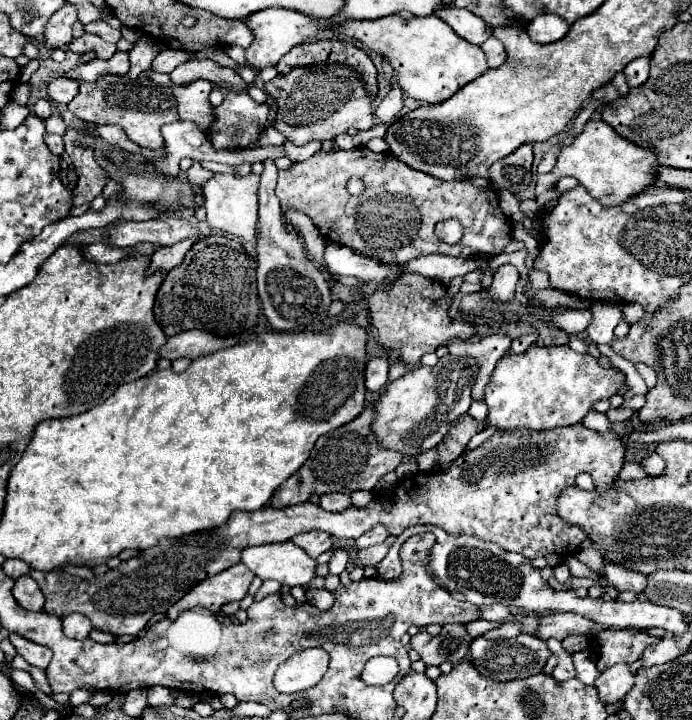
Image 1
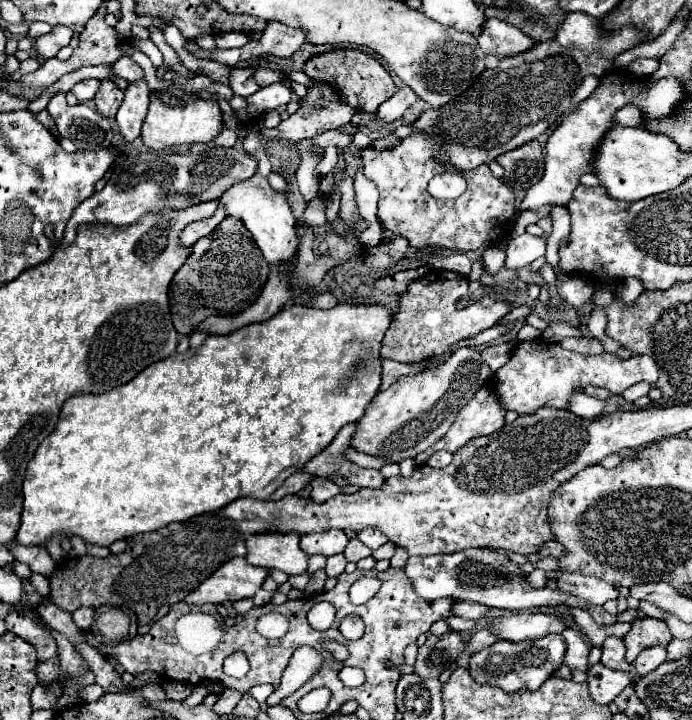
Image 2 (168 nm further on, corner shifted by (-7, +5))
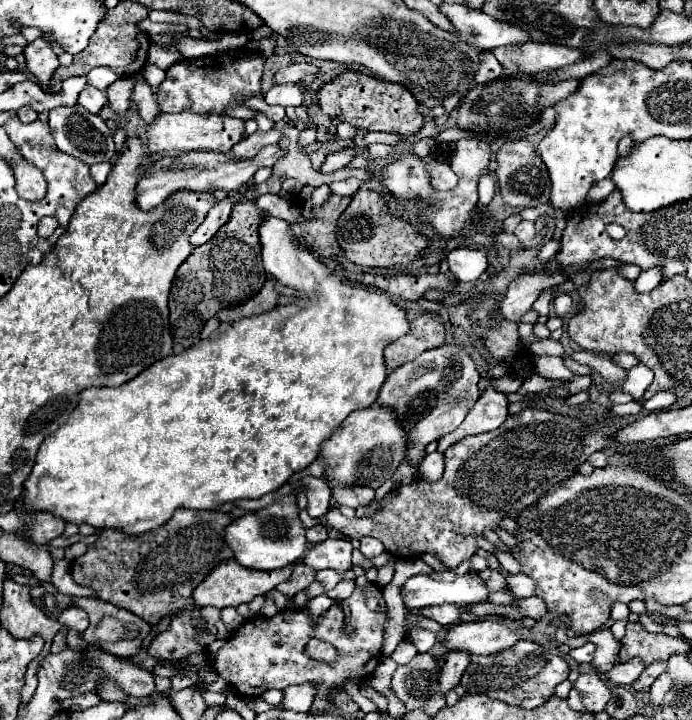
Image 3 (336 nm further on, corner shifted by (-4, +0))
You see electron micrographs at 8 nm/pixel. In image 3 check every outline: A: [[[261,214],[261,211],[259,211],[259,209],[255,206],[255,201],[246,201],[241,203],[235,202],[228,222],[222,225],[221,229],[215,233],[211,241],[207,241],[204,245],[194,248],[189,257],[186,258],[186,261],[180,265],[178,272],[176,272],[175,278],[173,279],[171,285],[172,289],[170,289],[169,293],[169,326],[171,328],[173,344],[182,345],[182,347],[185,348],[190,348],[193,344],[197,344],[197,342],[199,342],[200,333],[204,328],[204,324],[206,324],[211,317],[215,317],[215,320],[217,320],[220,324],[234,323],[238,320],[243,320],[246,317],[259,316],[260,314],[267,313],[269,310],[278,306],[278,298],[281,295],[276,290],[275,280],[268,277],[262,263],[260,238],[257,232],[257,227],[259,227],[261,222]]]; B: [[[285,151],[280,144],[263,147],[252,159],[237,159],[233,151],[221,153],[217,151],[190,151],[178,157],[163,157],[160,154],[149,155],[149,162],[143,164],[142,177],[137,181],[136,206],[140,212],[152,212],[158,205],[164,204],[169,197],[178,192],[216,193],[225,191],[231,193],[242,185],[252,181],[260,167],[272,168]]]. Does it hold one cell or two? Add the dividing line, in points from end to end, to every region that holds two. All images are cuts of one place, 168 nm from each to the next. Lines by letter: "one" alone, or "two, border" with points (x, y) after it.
A: two, border (268, 277), (259, 290), (245, 302), (229, 308), (222, 308), (215, 316)
B: one

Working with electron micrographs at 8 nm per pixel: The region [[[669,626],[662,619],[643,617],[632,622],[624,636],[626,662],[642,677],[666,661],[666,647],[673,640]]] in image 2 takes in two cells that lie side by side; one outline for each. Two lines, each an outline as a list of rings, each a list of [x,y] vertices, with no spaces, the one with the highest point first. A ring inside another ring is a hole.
[[[643,617],[635,620],[629,632],[624,636],[626,662],[634,662],[642,650],[651,646],[666,648],[673,638],[669,626],[662,619]]]
[[[651,646],[646,648],[646,650],[642,650],[635,658],[635,661],[631,662],[631,666],[635,667],[640,677],[646,676],[666,661],[666,655],[666,648]]]

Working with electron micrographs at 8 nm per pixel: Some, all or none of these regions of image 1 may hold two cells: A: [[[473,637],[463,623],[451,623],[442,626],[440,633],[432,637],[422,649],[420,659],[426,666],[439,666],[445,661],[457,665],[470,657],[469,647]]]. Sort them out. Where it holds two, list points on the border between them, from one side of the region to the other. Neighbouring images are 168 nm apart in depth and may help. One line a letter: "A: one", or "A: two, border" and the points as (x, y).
A: one

